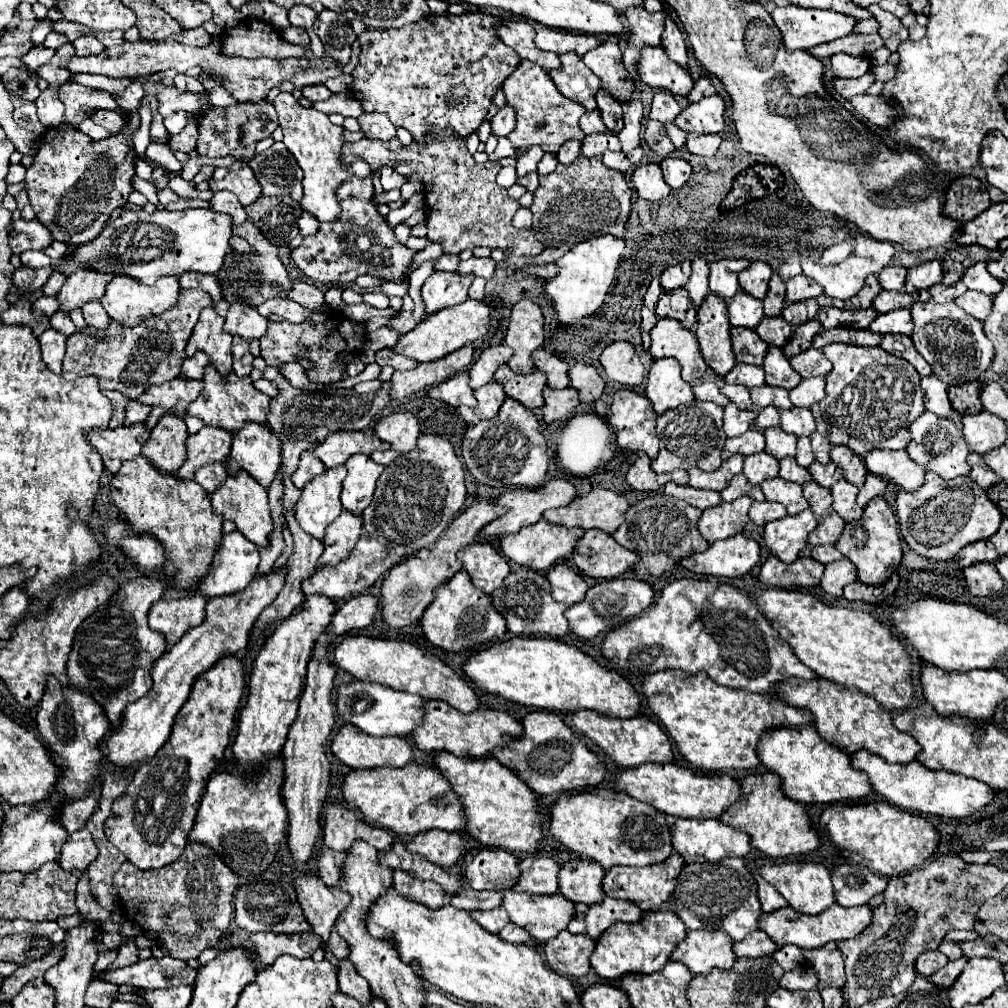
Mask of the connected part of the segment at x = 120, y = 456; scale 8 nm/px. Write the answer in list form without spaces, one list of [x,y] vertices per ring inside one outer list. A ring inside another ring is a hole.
[[[145,424],[121,426],[115,430],[93,428],[89,432],[91,446],[101,454],[105,468],[115,474],[125,460],[133,460],[141,452],[141,444],[149,438],[149,428]]]

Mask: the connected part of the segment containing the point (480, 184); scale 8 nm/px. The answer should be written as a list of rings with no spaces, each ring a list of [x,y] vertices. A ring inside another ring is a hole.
[[[443,128],[441,132],[427,134],[423,142],[411,142],[409,148],[403,148],[399,138],[391,138],[389,142],[361,138],[357,142],[347,142],[343,148],[345,164],[351,164],[357,158],[369,162],[373,170],[389,164],[403,176],[417,174],[425,184],[425,206],[429,210],[427,216],[427,236],[433,242],[439,242],[443,250],[449,254],[459,254],[461,250],[473,246],[501,248],[507,254],[535,258],[545,250],[543,242],[539,242],[533,230],[519,230],[511,224],[513,214],[519,210],[519,202],[513,200],[505,188],[497,184],[497,172],[501,164],[477,164],[475,158],[467,150],[465,138],[461,138],[451,128]]]

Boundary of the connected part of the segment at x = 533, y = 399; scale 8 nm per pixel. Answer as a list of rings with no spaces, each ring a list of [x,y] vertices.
[[[507,364],[497,368],[495,380],[505,388],[507,396],[519,400],[525,408],[537,410],[543,406],[543,388],[547,386],[547,376],[541,370],[531,374],[517,374]]]

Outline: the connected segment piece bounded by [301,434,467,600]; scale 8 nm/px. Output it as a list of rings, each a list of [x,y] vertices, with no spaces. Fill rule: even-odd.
[[[423,434],[417,448],[395,458],[379,476],[373,502],[363,510],[363,534],[349,556],[337,566],[317,568],[303,580],[305,594],[321,594],[333,600],[365,592],[391,564],[429,548],[447,528],[465,502],[465,472],[449,440],[437,434]],[[417,512],[417,516],[415,516]]]

